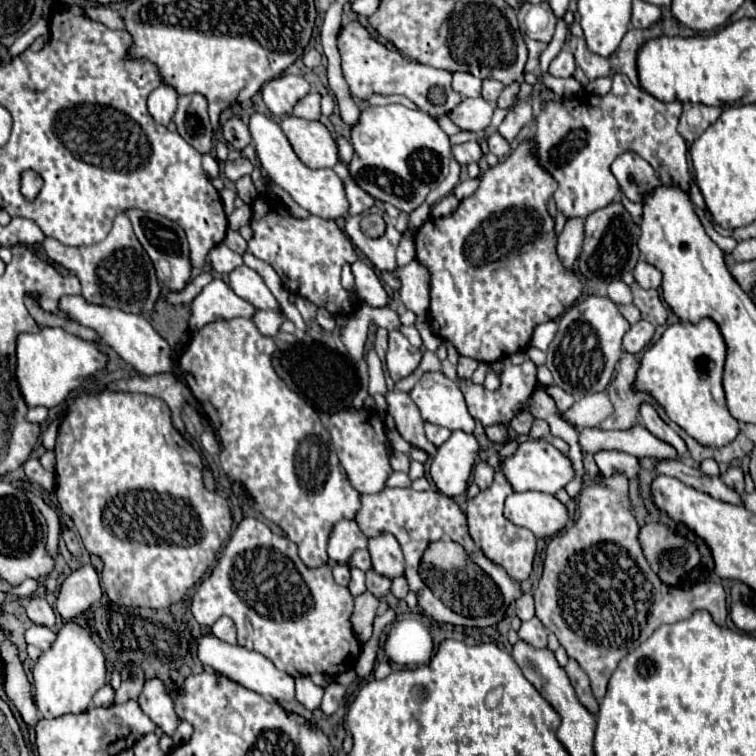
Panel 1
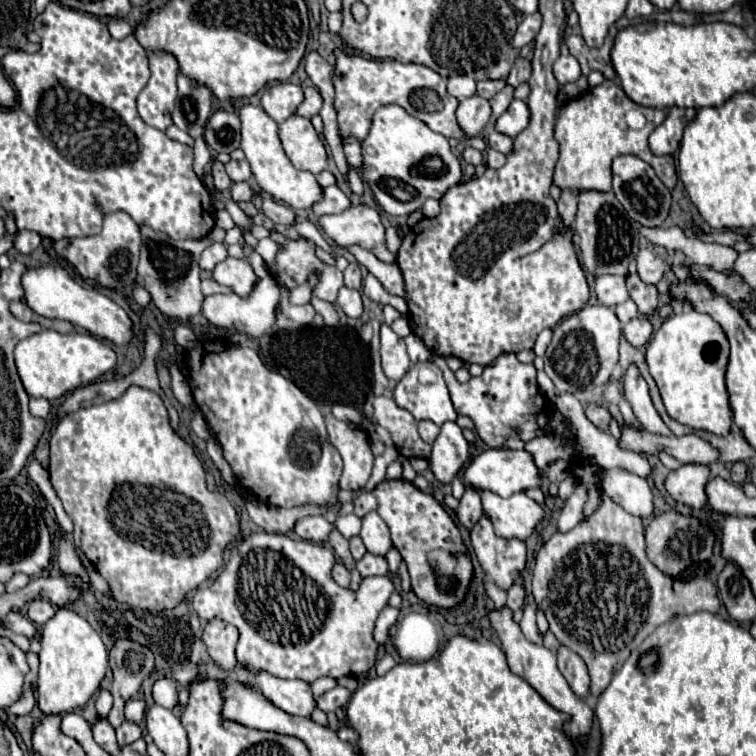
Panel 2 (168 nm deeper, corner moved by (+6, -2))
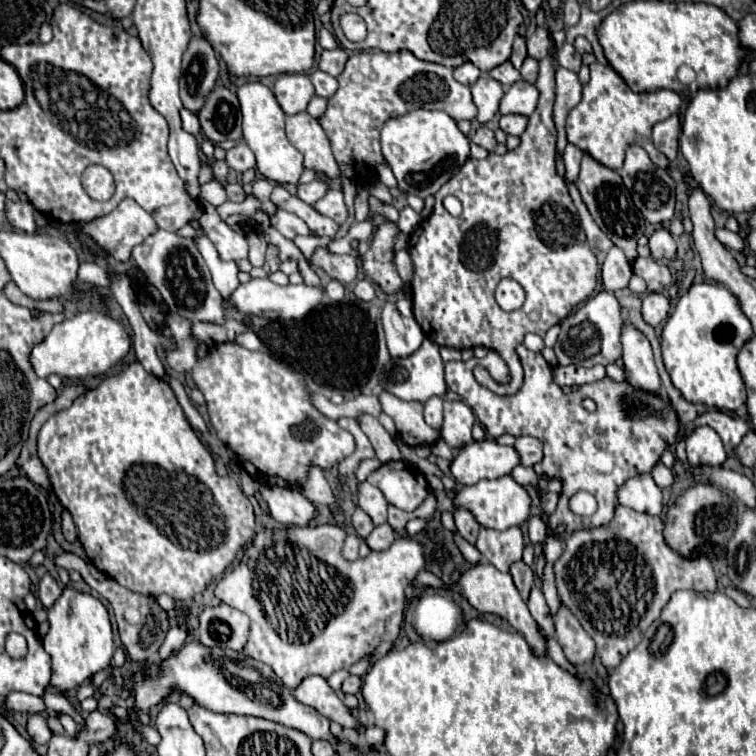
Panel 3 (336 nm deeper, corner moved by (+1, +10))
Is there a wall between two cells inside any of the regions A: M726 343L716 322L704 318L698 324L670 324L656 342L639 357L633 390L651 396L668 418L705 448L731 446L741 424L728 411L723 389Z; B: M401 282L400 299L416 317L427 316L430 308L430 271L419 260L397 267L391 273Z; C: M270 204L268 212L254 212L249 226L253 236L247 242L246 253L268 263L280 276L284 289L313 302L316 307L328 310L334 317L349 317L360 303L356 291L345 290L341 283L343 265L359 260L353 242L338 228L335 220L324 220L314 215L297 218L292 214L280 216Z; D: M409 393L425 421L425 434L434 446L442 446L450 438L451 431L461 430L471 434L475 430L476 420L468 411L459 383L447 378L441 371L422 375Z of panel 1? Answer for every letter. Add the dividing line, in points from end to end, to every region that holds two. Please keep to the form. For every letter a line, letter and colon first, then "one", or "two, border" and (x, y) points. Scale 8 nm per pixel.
A: one
B: one
C: one
D: two, border (425, 423), (435, 423), (451, 430)

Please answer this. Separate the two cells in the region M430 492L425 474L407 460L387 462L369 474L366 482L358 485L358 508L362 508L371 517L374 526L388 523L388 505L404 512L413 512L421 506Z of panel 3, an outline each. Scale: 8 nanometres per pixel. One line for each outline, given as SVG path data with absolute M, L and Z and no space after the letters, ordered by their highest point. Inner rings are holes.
M402 459L382 464L369 474L366 482L383 492L388 505L408 513L421 506L430 492L425 474Z
M369 482L358 485L358 508L362 508L371 517L375 527L388 523L387 499L379 488Z

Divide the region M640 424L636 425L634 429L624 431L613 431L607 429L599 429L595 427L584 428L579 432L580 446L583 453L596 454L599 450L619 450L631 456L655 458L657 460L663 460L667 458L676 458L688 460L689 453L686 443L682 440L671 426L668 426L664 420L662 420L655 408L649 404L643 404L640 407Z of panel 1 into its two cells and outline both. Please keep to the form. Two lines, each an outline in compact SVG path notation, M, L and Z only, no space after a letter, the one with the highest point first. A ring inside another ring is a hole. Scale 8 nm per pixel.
M643 404L640 407L640 425L646 428L648 432L659 438L661 442L666 442L669 446L672 446L673 450L676 450L677 457L680 459L688 460L689 453L686 443L682 440L671 426L668 426L664 420L662 420L655 408L649 404Z
M640 424L634 429L624 431L584 428L579 432L579 441L583 453L596 454L599 450L619 450L638 459L647 457L663 460L677 457L672 446L661 442Z

